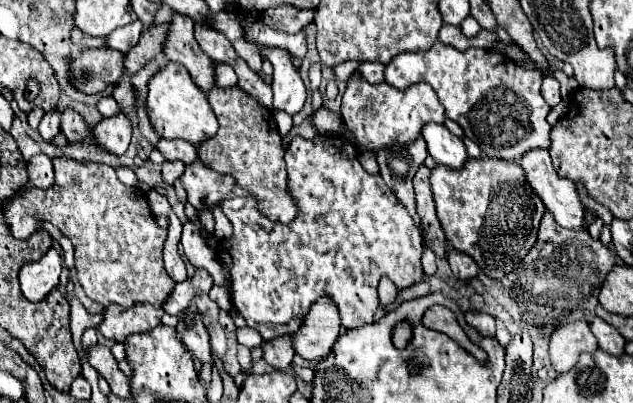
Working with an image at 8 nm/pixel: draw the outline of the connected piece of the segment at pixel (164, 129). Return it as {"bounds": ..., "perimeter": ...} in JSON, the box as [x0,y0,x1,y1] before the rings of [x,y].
{"bounds":[146,63,218,145],"perimeter":[[[168,63],[148,81],[148,97],[146,97],[146,113],[158,137],[164,139],[184,139],[194,145],[214,137],[218,131],[218,121],[214,117],[212,107],[208,105],[206,93],[194,85],[190,73],[186,73],[184,65]]]}

